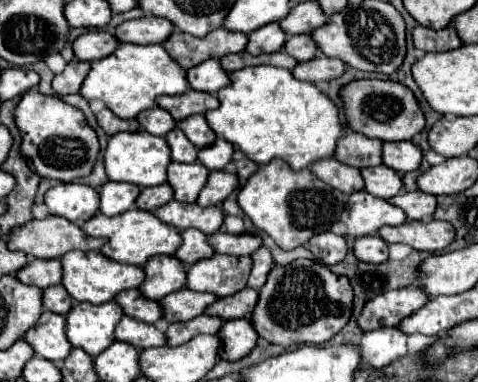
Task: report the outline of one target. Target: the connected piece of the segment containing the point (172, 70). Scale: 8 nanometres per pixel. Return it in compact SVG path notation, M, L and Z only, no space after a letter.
M120 43L112 55L92 63L92 69L80 87L80 95L88 99L90 108L95 114L108 107L120 119L134 119L140 111L152 109L156 105L158 95L180 95L186 89L188 89L186 75L182 73L178 63L170 59L170 55L164 51L162 45Z

